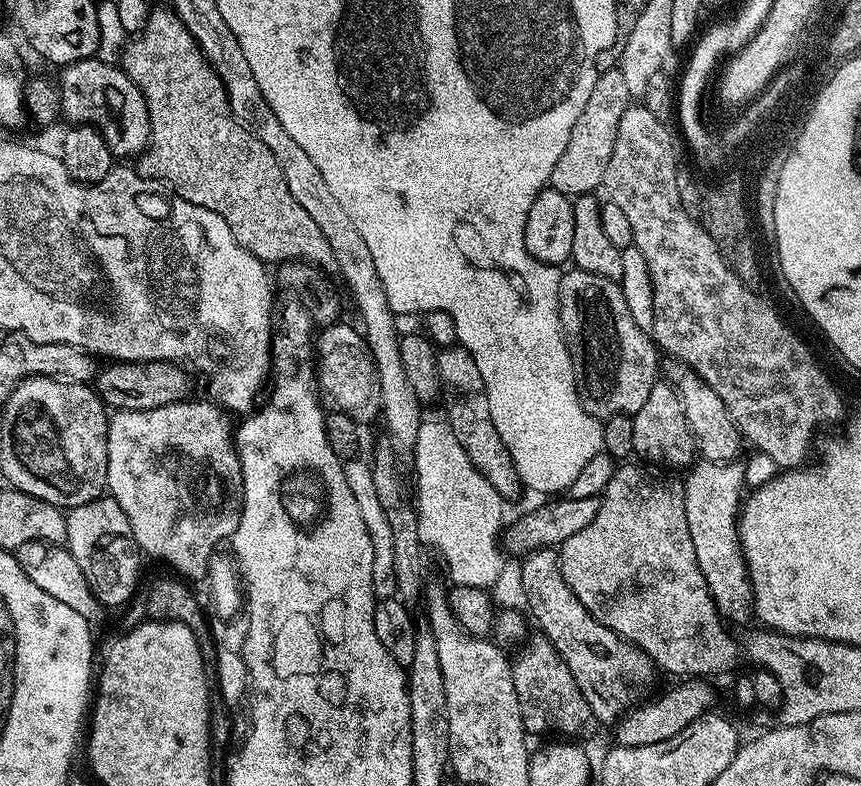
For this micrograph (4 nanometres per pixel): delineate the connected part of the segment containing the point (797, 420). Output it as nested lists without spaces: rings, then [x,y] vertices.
[[[629,106],[626,114],[622,114],[622,118],[618,122],[618,134],[614,142],[614,154],[610,154],[610,162],[606,166],[606,174],[604,175],[603,191],[608,191],[607,199],[614,205],[620,207],[626,214],[626,219],[630,222],[630,230],[632,231],[632,243],[635,251],[640,251],[640,256],[644,259],[644,268],[648,271],[648,280],[652,283],[652,328],[650,327],[650,335],[659,351],[665,357],[675,361],[680,361],[692,371],[696,371],[698,377],[710,386],[714,393],[725,403],[726,410],[730,414],[730,418],[736,423],[737,430],[745,441],[748,440],[757,449],[759,455],[767,456],[772,460],[777,469],[787,470],[789,468],[801,467],[809,459],[808,447],[813,447],[813,440],[817,433],[819,424],[827,423],[828,420],[833,420],[834,423],[841,423],[845,416],[841,413],[840,400],[837,399],[836,393],[829,387],[828,381],[824,380],[824,376],[820,375],[816,366],[812,364],[811,357],[800,347],[797,340],[794,339],[797,331],[789,321],[784,321],[770,305],[767,304],[763,295],[756,295],[752,288],[743,280],[739,280],[734,274],[734,270],[722,258],[722,254],[718,250],[718,246],[714,246],[714,238],[710,238],[710,234],[703,226],[699,219],[696,220],[690,213],[684,209],[684,200],[680,197],[680,180],[676,177],[676,144],[668,137],[668,132],[664,129],[665,121],[655,116],[650,110],[643,106]]]

